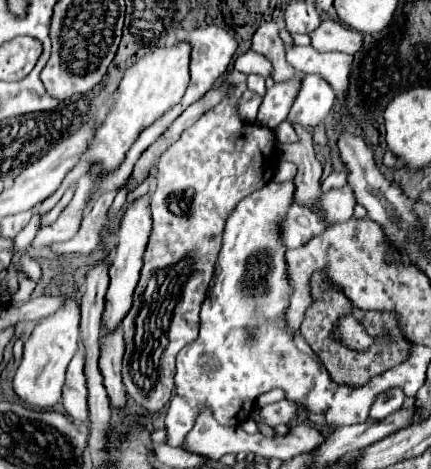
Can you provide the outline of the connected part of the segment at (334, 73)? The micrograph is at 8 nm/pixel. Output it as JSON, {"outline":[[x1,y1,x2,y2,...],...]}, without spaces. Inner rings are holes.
{"outline":[[284,45,284,49,286,49,286,61,298,73,302,73,302,75,322,73,322,77,326,77,326,81,330,81,330,85,334,87,338,103,342,105,344,93,348,89,348,77,350,77,350,69,352,69,352,55,338,53,338,51,320,53,310,45,306,45,306,47]]}

